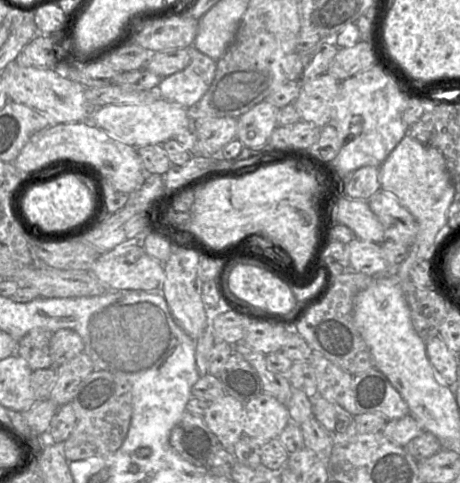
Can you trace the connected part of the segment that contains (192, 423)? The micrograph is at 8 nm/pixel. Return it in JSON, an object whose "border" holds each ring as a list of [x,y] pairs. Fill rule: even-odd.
{"border":[[[186,411],[171,430],[169,444],[183,459],[196,466],[209,467],[217,456],[226,453],[203,416]]]}

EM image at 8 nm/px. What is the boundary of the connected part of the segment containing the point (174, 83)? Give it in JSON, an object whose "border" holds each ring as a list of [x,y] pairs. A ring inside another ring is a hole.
{"border":[[[194,46],[189,50],[189,65],[173,75],[162,78],[157,87],[157,94],[186,109],[194,109],[215,77],[217,61]]]}

